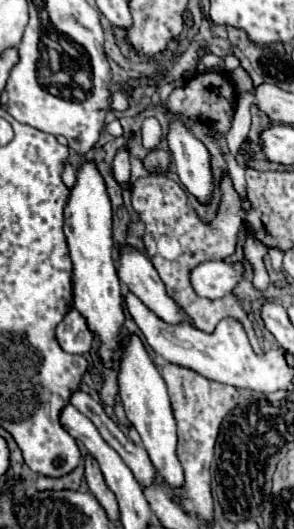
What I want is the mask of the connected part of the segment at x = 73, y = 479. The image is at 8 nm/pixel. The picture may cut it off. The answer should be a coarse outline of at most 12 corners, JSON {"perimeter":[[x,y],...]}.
{"perimeter":[[84,466],[62,478],[38,476],[38,490],[78,490]]}

